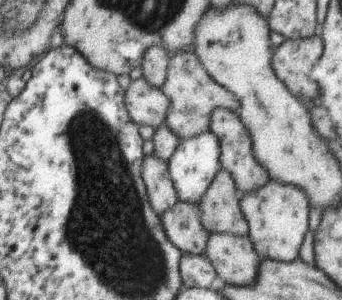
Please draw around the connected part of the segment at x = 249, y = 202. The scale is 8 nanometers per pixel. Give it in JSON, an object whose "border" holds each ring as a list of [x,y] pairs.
{"border":[[[269,178],[258,191],[242,195],[243,213],[249,222],[249,235],[259,256],[264,259],[291,262],[298,254],[300,242],[308,230],[308,197],[296,185]]]}

